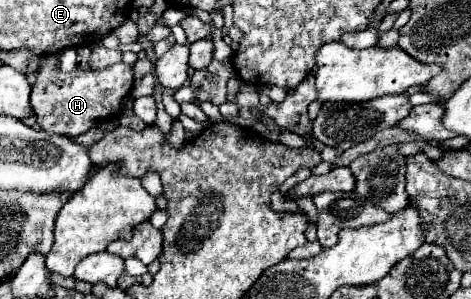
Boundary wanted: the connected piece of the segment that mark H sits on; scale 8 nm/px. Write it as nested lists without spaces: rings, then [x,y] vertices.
[[[48,55],[44,57],[42,67],[38,71],[36,85],[32,87],[30,105],[34,107],[34,115],[44,131],[76,137],[92,129],[100,119],[116,115],[122,107],[122,99],[132,89],[132,83],[134,83],[134,65],[116,63],[106,67],[104,71],[76,69],[74,73],[64,73],[56,69],[56,59]]]

